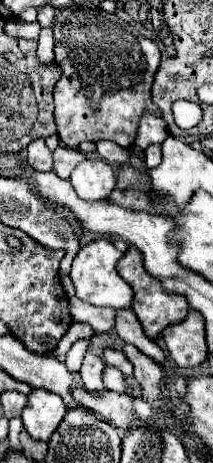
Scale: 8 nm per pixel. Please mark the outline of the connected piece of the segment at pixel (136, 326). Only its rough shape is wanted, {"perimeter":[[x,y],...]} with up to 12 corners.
{"perimeter":[[131,309],[115,311],[115,329],[135,345],[167,367],[163,349],[143,333]]}

